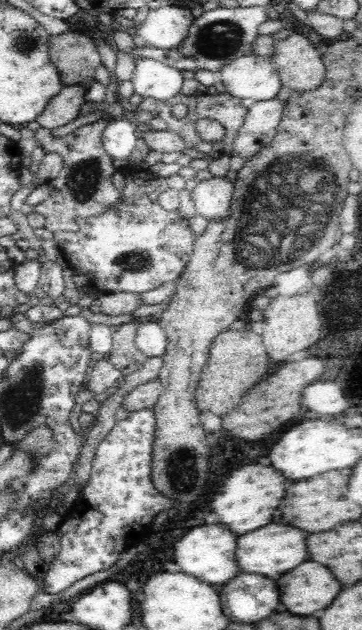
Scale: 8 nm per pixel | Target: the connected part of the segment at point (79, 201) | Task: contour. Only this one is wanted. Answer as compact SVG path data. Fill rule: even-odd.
M99 119L75 129L64 137L53 137L51 130L44 127L35 131L36 146L41 143L47 153L60 154L64 159L60 174L46 184L51 190L49 197L34 205L34 211L45 216L45 230L53 233L58 230L78 232L78 218L104 214L108 208L124 199L121 198L119 188L114 187L112 182L112 176L118 169L112 165L113 158L102 144L102 132L108 126L108 122L112 122L112 119Z

